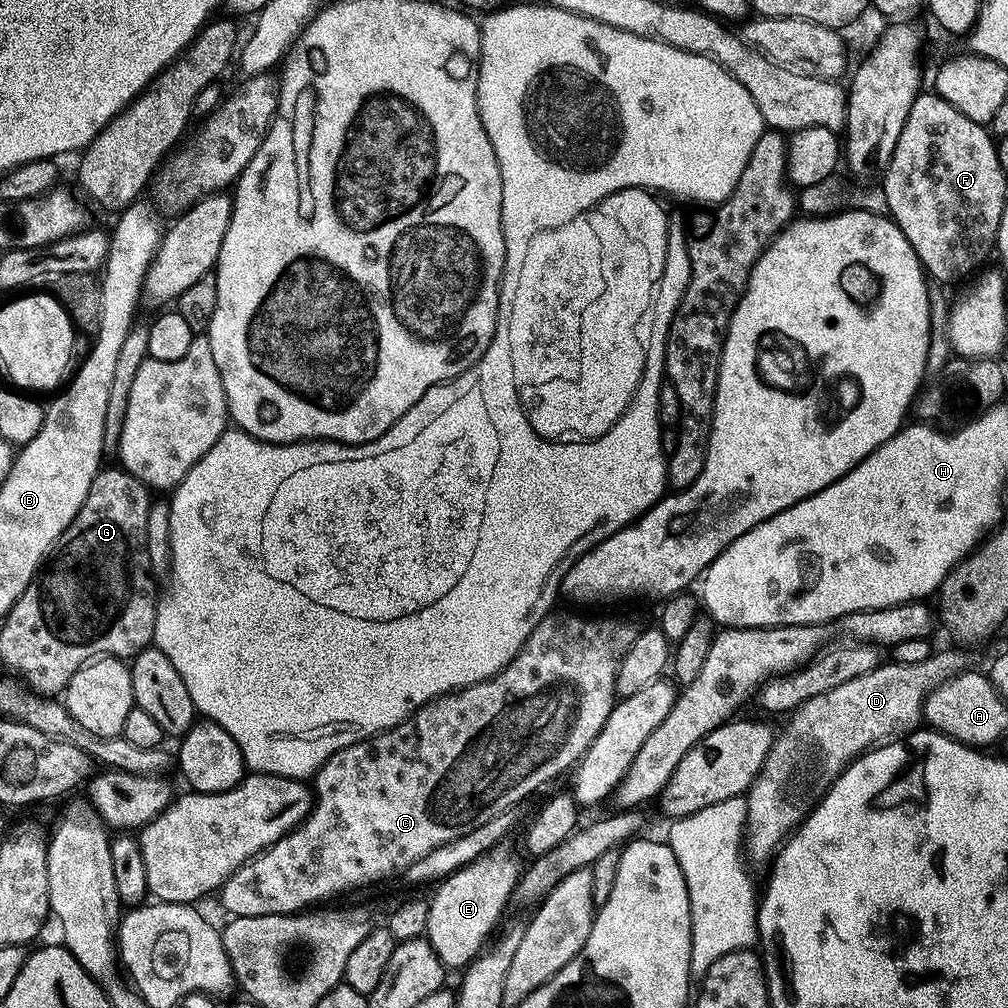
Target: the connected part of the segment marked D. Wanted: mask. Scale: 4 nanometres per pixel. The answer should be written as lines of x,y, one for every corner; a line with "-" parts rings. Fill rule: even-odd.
959,647
944,648
933,651
922,662
880,662
876,668
860,677
851,678
840,686
817,694
808,701
802,702
790,712
788,725
779,729
772,741
770,754
756,776
755,782
746,793
748,817
744,823
744,843
749,861
771,861
784,841
799,828
800,823
812,812
813,808
828,789
843,773
852,761
857,760
869,748
883,744
893,738
899,738
913,730
919,729
924,714
924,700
944,680
965,671
964,656

